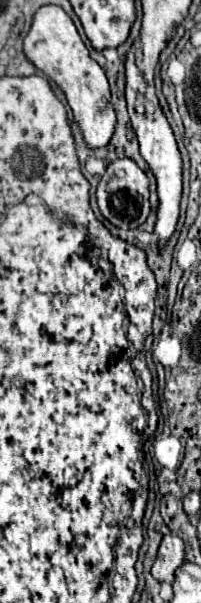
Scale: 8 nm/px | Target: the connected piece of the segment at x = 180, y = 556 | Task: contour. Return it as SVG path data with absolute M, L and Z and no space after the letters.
M174 533L164 535L164 539L160 543L160 549L158 549L158 557L152 565L152 577L156 581L172 583L174 581L174 571L182 563L184 563L184 541Z

